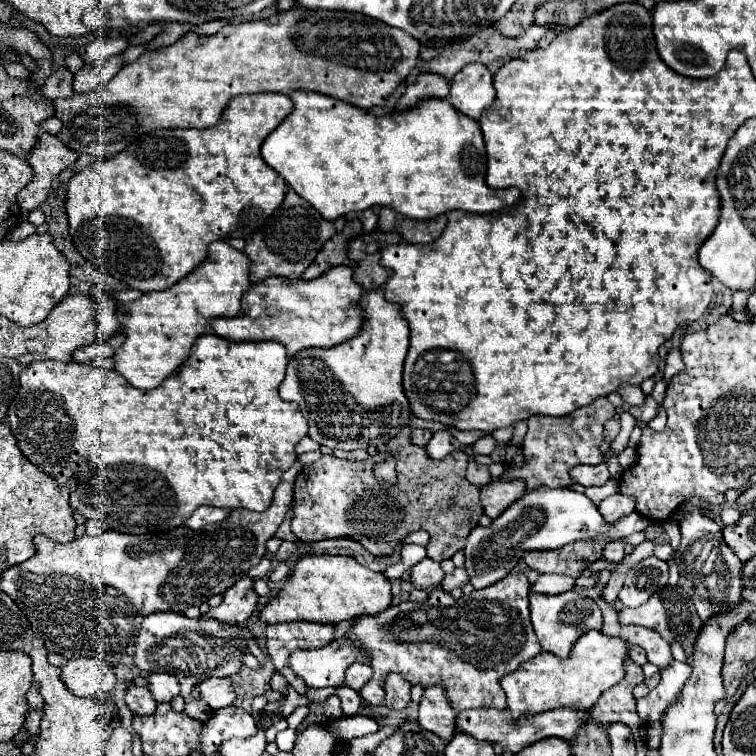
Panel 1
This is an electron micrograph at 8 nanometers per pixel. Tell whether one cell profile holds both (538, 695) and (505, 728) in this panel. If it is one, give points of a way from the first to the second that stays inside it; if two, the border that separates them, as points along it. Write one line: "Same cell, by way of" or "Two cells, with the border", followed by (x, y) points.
Two cells, with the border (507, 708), (509, 709), (510, 717), (514, 721), (519, 721), (521, 718), (531, 714), (537, 715), (546, 711), (563, 708), (588, 710)

